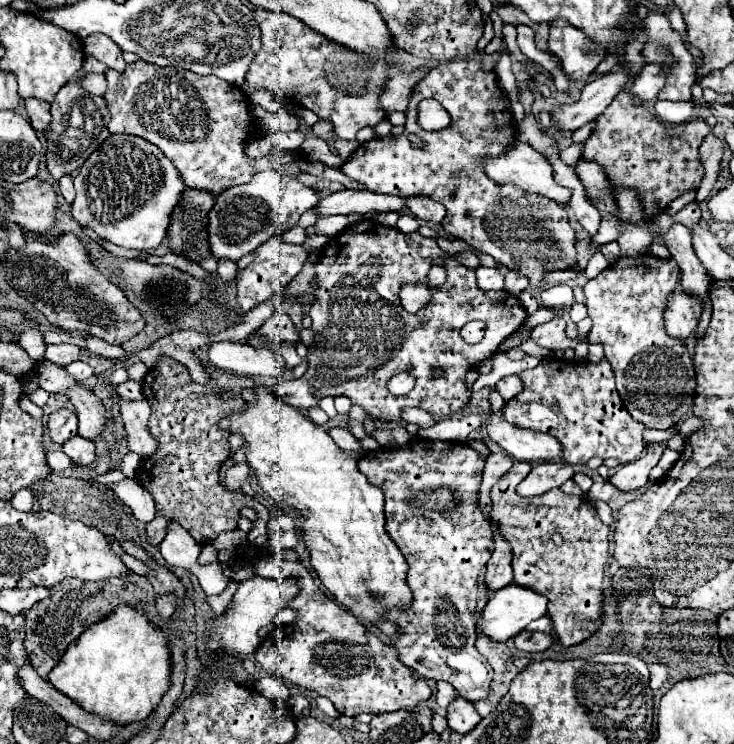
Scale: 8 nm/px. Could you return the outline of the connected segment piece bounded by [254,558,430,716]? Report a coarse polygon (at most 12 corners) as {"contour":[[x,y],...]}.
{"contour":[[303,564],[300,612],[256,650],[268,674],[314,690],[344,716],[414,708],[428,684],[376,646]]}

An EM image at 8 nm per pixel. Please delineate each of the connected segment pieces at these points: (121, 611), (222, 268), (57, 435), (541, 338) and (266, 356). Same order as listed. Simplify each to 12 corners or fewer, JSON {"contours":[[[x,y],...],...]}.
{"contours":[[[120,604],[48,682],[102,718],[144,720],[172,684],[166,632]],[[218,262],[218,278],[230,284],[236,278],[236,262]],[[52,412],[48,432],[56,444],[78,434],[76,412]],[[552,318],[532,328],[530,338],[546,350],[576,348],[564,334],[564,320]],[[212,342],[212,366],[238,376],[282,376],[268,348]]]}

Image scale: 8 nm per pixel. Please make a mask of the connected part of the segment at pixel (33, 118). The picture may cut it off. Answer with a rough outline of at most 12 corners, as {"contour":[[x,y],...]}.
{"contour":[[26,100],[26,112],[36,132],[50,130],[50,104]]}

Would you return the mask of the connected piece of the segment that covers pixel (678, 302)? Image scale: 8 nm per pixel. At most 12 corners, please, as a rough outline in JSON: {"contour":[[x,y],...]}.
{"contour":[[684,292],[668,298],[666,332],[686,342],[702,316],[702,304]]}

